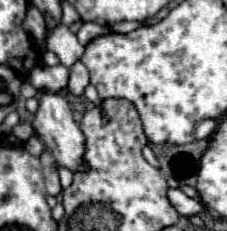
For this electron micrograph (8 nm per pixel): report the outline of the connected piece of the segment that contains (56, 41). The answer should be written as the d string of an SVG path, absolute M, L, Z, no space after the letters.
M65 24L55 26L55 30L49 34L49 40L45 40L45 44L38 45L38 48L41 53L42 51L55 52L65 68L71 68L85 52L77 36Z

